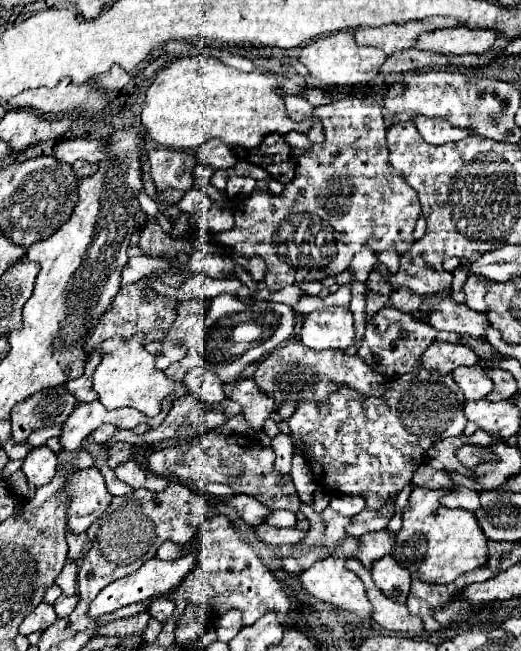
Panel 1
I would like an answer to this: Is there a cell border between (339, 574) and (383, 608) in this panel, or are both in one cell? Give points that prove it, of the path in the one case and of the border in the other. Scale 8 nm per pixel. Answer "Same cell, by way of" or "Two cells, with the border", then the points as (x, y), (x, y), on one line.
Two cells, with the border (347, 559), (347, 567), (353, 570), (356, 576), (364, 583), (368, 600), (373, 606), (373, 620)

